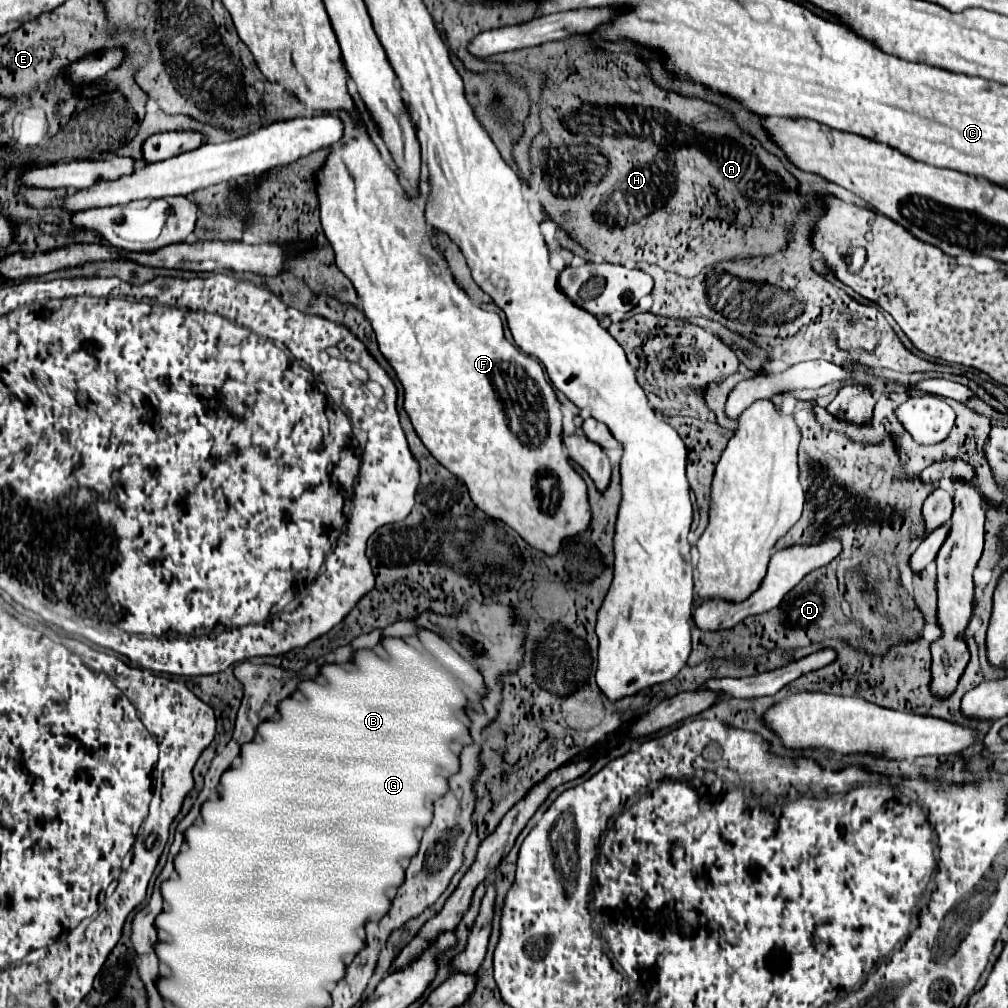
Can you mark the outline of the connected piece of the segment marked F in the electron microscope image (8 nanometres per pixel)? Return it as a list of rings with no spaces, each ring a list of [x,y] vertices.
[[[360,134],[356,140],[348,142],[346,146],[334,146],[332,154],[328,156],[324,168],[318,172],[320,182],[318,182],[318,198],[320,198],[320,220],[322,220],[322,228],[326,238],[330,240],[334,252],[336,252],[336,266],[352,280],[358,298],[362,302],[362,308],[366,312],[366,318],[370,320],[374,332],[376,332],[376,340],[380,346],[380,352],[388,358],[388,362],[392,364],[392,368],[396,370],[402,386],[404,386],[404,408],[414,424],[414,430],[418,432],[420,440],[424,442],[424,446],[432,452],[432,456],[444,466],[448,468],[452,474],[456,474],[468,488],[472,502],[486,512],[492,518],[498,518],[502,522],[506,522],[510,528],[514,528],[532,548],[538,548],[546,554],[556,554],[562,540],[576,536],[578,532],[586,530],[590,524],[590,506],[588,506],[588,496],[586,496],[586,484],[580,478],[580,474],[572,468],[566,448],[564,448],[564,440],[562,440],[562,410],[560,410],[560,400],[554,394],[554,388],[550,386],[550,382],[544,376],[544,370],[540,366],[538,360],[534,360],[532,356],[520,352],[516,346],[512,346],[502,332],[502,320],[498,314],[494,312],[486,312],[478,306],[472,304],[470,296],[456,284],[454,276],[448,272],[444,258],[440,256],[440,252],[434,248],[430,234],[428,234],[428,226],[424,220],[424,208],[414,202],[402,188],[398,176],[394,174],[394,170],[384,162],[382,154],[378,152],[376,144],[366,136]]]

